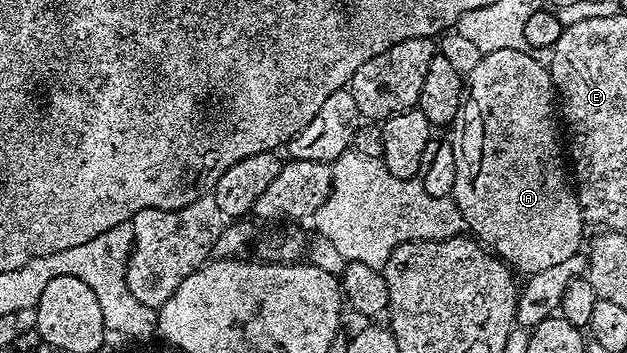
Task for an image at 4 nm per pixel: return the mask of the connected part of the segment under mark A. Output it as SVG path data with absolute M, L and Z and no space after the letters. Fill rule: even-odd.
M497 49L484 54L483 59L473 69L473 73L465 83L465 98L461 112L461 124L463 132L457 138L455 148L455 160L457 161L457 181L453 198L459 211L463 215L463 222L469 228L470 234L486 245L498 258L506 261L516 272L527 271L528 276L533 276L541 269L550 269L552 265L561 265L569 257L580 254L579 242L583 239L584 212L579 206L579 197L569 178L569 163L565 158L565 143L561 138L561 127L557 122L557 92L555 82L551 79L551 73L546 62L543 63L533 56L527 55L526 50Z

